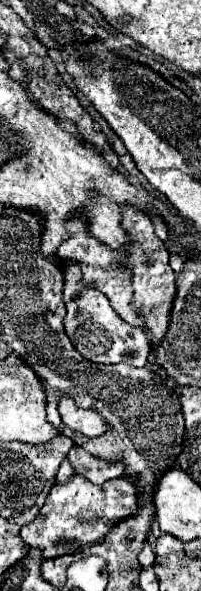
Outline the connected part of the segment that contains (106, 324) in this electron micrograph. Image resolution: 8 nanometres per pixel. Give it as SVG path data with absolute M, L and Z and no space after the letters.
M65 261L65 271L63 271L63 301L67 307L67 315L65 315L65 331L71 339L71 343L75 345L75 349L79 349L79 353L83 357L87 357L89 361L95 363L123 363L127 361L129 365L135 367L145 367L147 357L149 357L149 339L145 335L143 329L133 327L129 323L125 323L109 305L109 299L99 291L93 289L93 285L81 285L81 263L79 261Z

